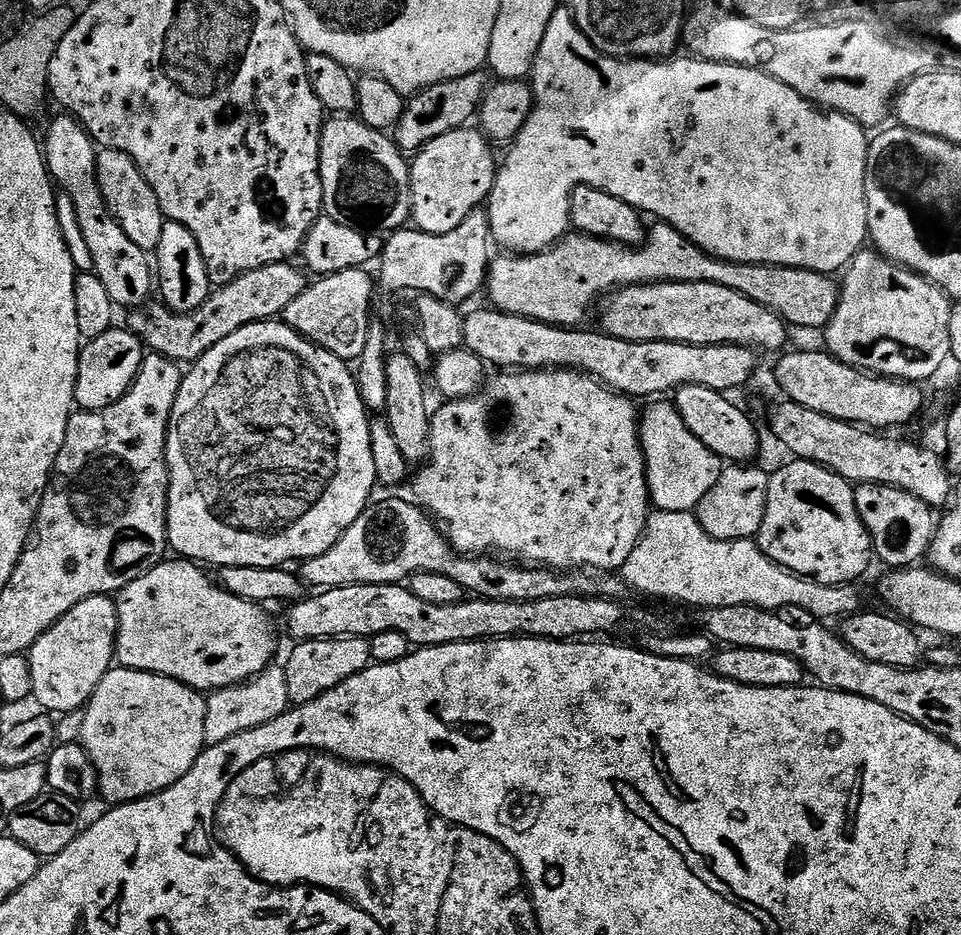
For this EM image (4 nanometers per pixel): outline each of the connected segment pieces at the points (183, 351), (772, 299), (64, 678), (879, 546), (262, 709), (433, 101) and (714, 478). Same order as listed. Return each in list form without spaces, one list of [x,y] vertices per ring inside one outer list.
[[[279,260],[273,264],[244,272],[230,283],[219,285],[215,290],[209,291],[206,300],[193,312],[173,312],[163,302],[155,302],[156,304],[145,302],[127,313],[126,324],[151,351],[160,352],[163,356],[168,356],[177,362],[185,362],[184,360],[195,362],[202,354],[206,354],[206,350],[218,346],[222,338],[234,334],[234,330],[242,330],[242,326],[253,324],[256,320],[275,320],[283,317],[286,306],[290,306],[290,302],[294,302],[294,298],[298,298],[298,294],[302,294],[302,290],[306,290],[310,283],[305,269],[300,268],[295,268],[288,260]]]
[[[656,222],[647,229],[642,242],[629,246],[624,242],[606,240],[602,236],[587,234],[568,234],[563,240],[557,240],[551,248],[543,252],[531,254],[500,254],[489,263],[486,279],[486,293],[491,307],[509,312],[515,316],[525,316],[531,320],[540,320],[543,324],[554,324],[558,328],[575,328],[583,325],[588,311],[597,307],[598,301],[605,294],[615,292],[617,288],[625,288],[631,284],[654,284],[662,280],[674,282],[714,282],[718,286],[730,286],[730,290],[738,290],[738,294],[746,294],[754,302],[777,312],[786,324],[793,329],[828,327],[830,318],[840,300],[837,281],[823,272],[811,272],[805,268],[787,268],[778,264],[747,264],[723,260],[704,252],[697,244],[690,242],[674,226]]]
[[[91,596],[78,602],[78,606],[54,622],[26,653],[32,679],[31,699],[37,700],[48,714],[84,708],[94,690],[98,690],[98,682],[113,667],[117,634],[118,614],[112,596]]]
[[[861,484],[855,489],[855,493],[856,509],[866,526],[869,538],[872,539],[872,546],[878,560],[884,564],[889,564],[887,567],[892,570],[919,565],[927,557],[928,549],[931,548],[932,539],[936,533],[938,520],[933,509],[914,494],[901,488],[892,488],[889,484]]]
[[[269,666],[252,680],[244,680],[229,688],[219,688],[207,697],[207,702],[206,726],[204,727],[205,745],[226,742],[226,738],[234,738],[246,730],[266,726],[266,722],[274,722],[274,718],[288,711],[290,705],[286,690],[286,674],[283,667]]]
[[[483,71],[471,72],[462,78],[438,82],[415,93],[405,103],[402,118],[394,129],[394,139],[400,151],[405,154],[415,154],[422,146],[426,146],[426,142],[434,142],[434,138],[442,138],[442,134],[465,127],[471,121],[468,119],[471,116],[473,119],[479,113],[480,103],[490,87],[489,77],[484,75]]]
[[[652,402],[640,416],[640,445],[644,451],[648,495],[651,503],[662,512],[692,512],[706,498],[706,490],[718,482],[724,472],[725,461],[714,454],[686,426],[675,403]]]

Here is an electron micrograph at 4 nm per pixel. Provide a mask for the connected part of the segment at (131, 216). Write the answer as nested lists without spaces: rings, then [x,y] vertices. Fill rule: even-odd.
[[[100,148],[96,154],[96,169],[102,198],[106,198],[110,214],[118,218],[118,226],[122,226],[122,231],[130,237],[130,242],[134,242],[134,246],[149,254],[155,253],[158,242],[162,242],[166,217],[162,206],[158,206],[154,190],[150,190],[150,182],[142,178],[134,158],[130,158],[130,154],[122,154],[122,150]]]

